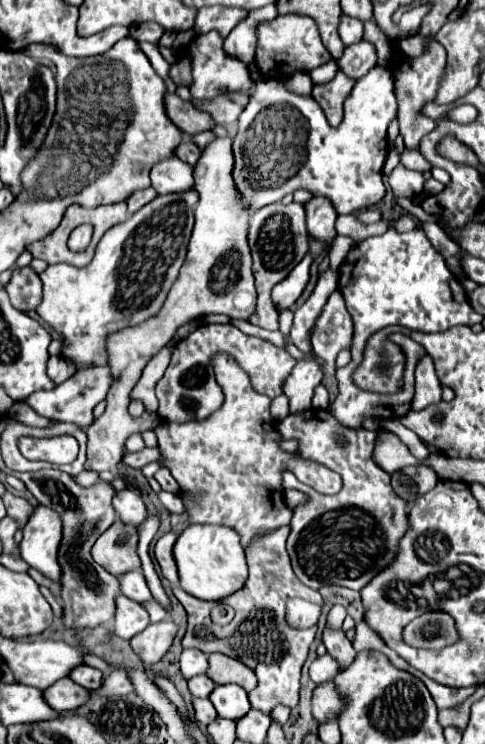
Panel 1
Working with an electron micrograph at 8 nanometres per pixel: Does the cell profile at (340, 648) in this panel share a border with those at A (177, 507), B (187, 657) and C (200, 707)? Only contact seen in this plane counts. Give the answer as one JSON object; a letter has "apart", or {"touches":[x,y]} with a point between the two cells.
{"A":"apart","B":"apart","C":"apart"}

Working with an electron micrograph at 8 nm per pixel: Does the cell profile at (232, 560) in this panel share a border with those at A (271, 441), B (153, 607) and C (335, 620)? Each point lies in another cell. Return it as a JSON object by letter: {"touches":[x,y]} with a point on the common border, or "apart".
{"A":{"touches":[224,526]},"B":"apart","C":"apart"}

